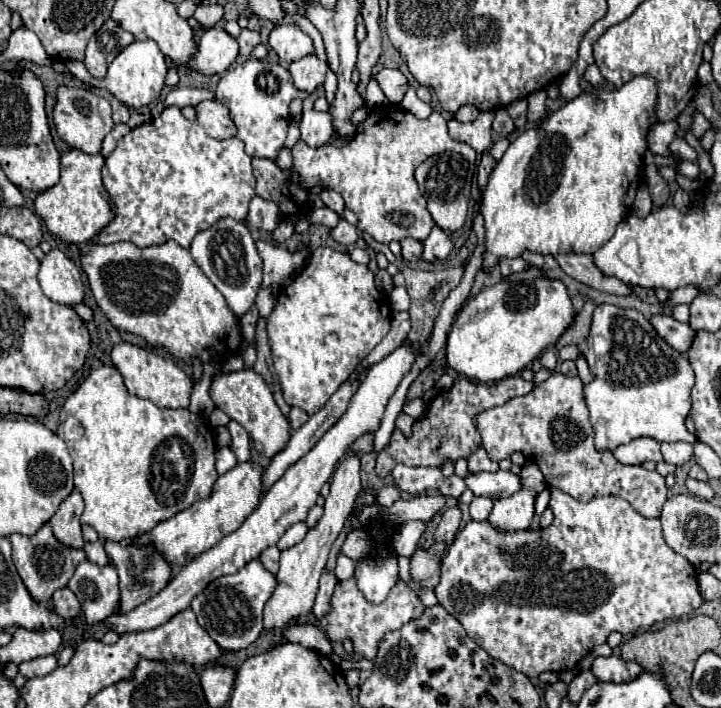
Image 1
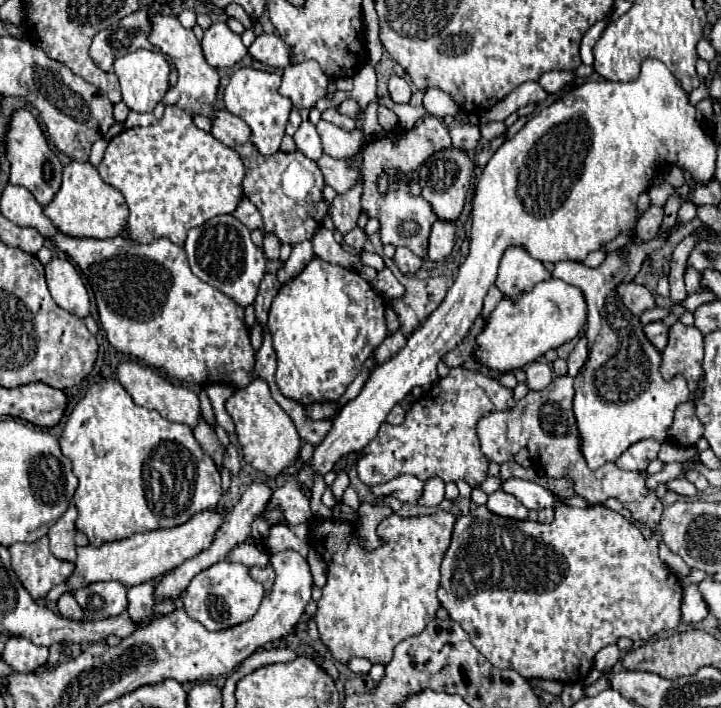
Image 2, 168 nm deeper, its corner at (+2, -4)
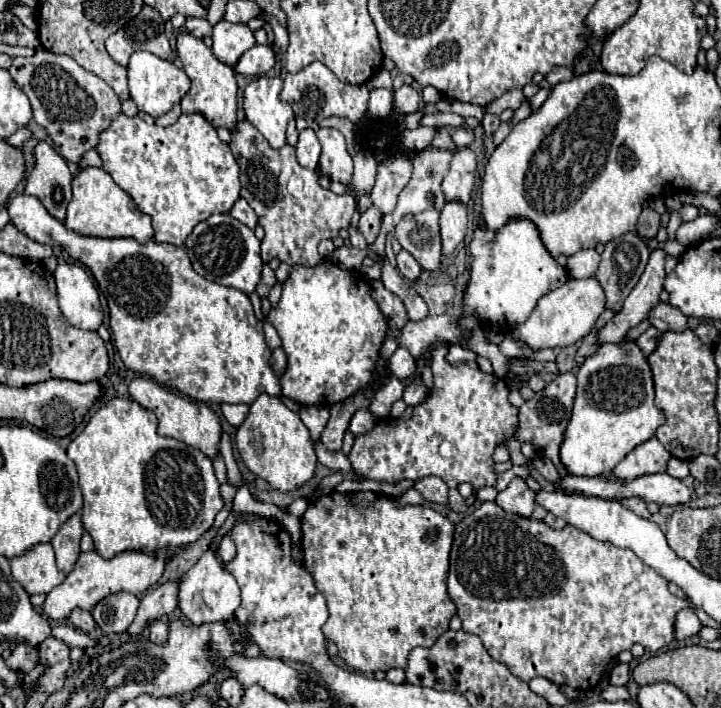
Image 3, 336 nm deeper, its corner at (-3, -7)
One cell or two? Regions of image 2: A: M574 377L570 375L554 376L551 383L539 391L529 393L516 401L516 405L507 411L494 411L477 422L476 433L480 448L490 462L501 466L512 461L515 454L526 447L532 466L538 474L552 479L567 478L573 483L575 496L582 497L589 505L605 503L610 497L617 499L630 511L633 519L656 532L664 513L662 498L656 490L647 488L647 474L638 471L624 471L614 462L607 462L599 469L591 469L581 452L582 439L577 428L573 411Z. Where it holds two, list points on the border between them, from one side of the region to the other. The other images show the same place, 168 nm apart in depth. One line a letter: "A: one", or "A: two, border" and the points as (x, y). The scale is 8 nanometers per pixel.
A: one

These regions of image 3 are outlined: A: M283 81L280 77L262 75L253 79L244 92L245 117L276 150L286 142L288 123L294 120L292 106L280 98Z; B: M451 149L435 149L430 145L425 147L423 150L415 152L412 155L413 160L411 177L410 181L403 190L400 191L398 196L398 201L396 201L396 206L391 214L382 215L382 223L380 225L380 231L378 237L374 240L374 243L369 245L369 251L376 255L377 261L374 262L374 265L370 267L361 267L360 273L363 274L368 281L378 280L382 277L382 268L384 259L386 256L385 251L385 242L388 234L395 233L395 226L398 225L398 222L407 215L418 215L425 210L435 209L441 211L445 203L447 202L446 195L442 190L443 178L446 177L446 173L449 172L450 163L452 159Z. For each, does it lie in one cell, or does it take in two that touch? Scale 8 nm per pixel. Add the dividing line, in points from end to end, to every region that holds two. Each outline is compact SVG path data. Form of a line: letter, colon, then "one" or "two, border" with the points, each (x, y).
A: one
B: one

